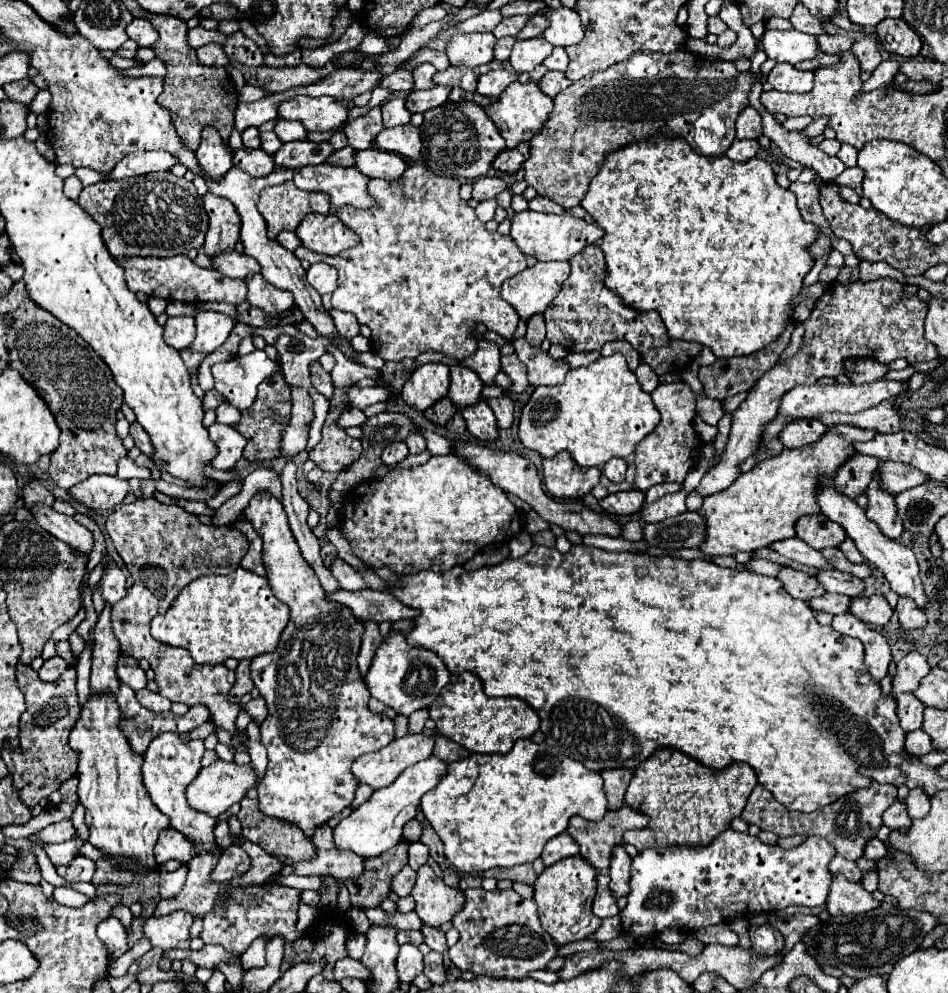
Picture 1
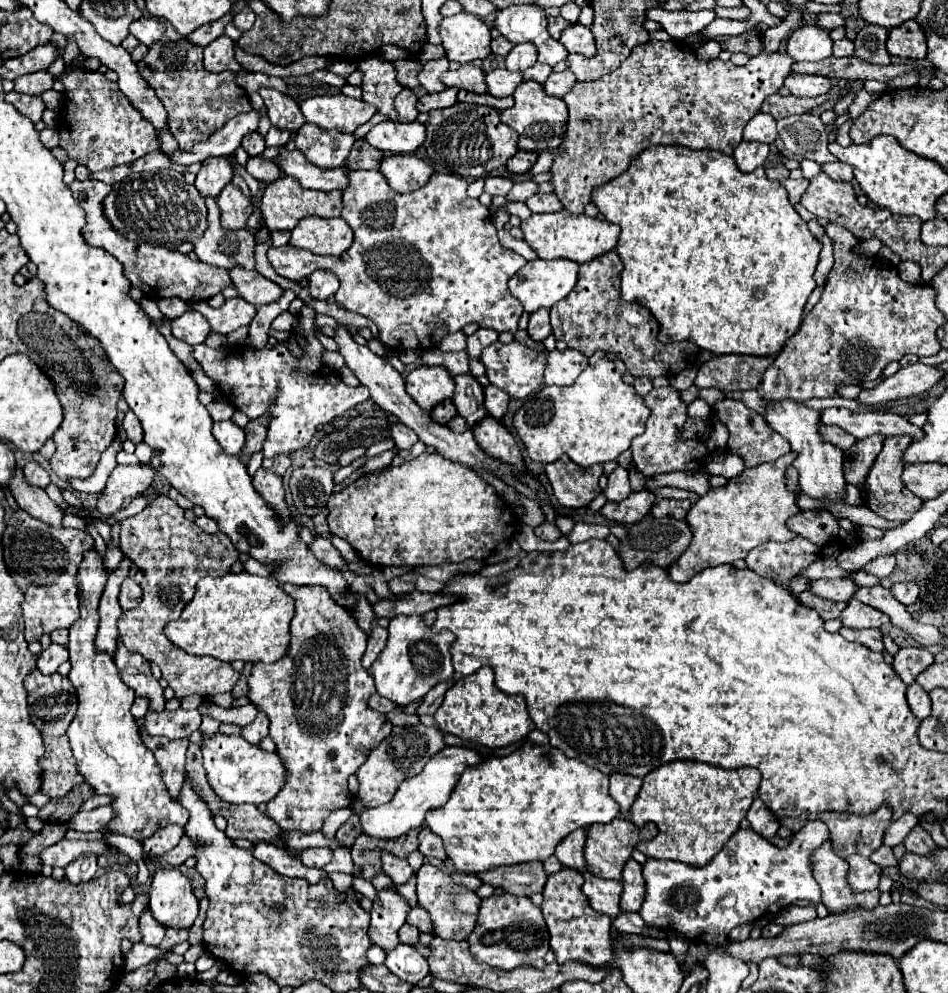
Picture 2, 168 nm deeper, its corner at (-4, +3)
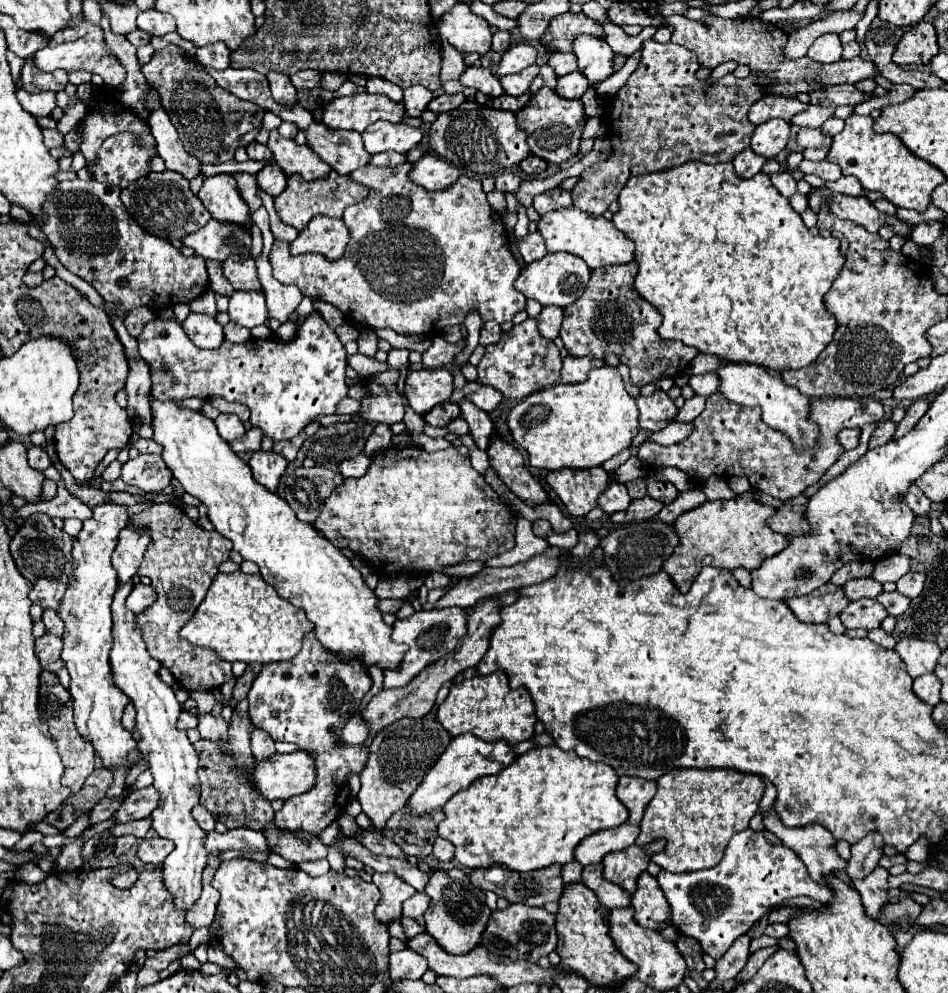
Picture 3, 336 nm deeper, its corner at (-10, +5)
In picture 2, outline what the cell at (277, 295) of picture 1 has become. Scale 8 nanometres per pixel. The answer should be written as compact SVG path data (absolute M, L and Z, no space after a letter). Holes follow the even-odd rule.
M236 266L230 270L232 286L238 290L240 298L244 298L250 304L270 304L280 298L282 288L260 276L256 270L246 270L242 266Z

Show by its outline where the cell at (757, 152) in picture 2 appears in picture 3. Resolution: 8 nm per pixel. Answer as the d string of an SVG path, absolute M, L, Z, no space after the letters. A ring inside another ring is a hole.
M748 148L748 150L740 152L740 154L734 158L732 164L734 164L736 174L738 174L740 178L752 178L754 174L760 172L760 168L764 166L764 162L766 162L764 156L756 154L752 148Z

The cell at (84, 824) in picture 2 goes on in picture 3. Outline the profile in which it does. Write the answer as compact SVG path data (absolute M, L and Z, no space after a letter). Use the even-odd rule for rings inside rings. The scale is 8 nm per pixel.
M154 786L142 788L142 790L134 790L124 802L122 806L114 812L112 820L114 822L134 822L134 820L142 820L148 818L150 812L158 806L158 792Z

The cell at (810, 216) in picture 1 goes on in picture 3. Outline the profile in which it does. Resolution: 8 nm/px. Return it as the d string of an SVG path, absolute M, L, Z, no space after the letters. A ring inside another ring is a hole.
M782 172L782 174L772 174L770 178L772 178L772 184L776 186L776 190L778 190L782 196L792 198L792 196L798 192L798 188L796 188L796 180L794 180L788 172Z

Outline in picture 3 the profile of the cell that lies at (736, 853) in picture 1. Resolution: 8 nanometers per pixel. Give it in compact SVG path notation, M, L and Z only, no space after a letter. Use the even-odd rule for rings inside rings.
M752 828L732 836L718 866L682 874L660 870L656 880L670 904L672 924L684 936L696 938L702 950L714 960L720 960L738 936L746 934L762 916L784 900L810 896L826 904L834 896L830 888L822 888L810 878L804 862L794 850L784 844L770 844L762 832L754 832Z

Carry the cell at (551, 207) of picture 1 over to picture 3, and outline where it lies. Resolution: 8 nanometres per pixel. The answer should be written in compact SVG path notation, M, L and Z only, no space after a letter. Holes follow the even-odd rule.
M552 188L544 194L538 194L534 198L534 204L536 212L540 216L544 216L546 212L552 212L552 210L558 210L558 208L566 208L566 206L572 206L572 198L570 198L570 192L566 190L560 190L560 188Z

